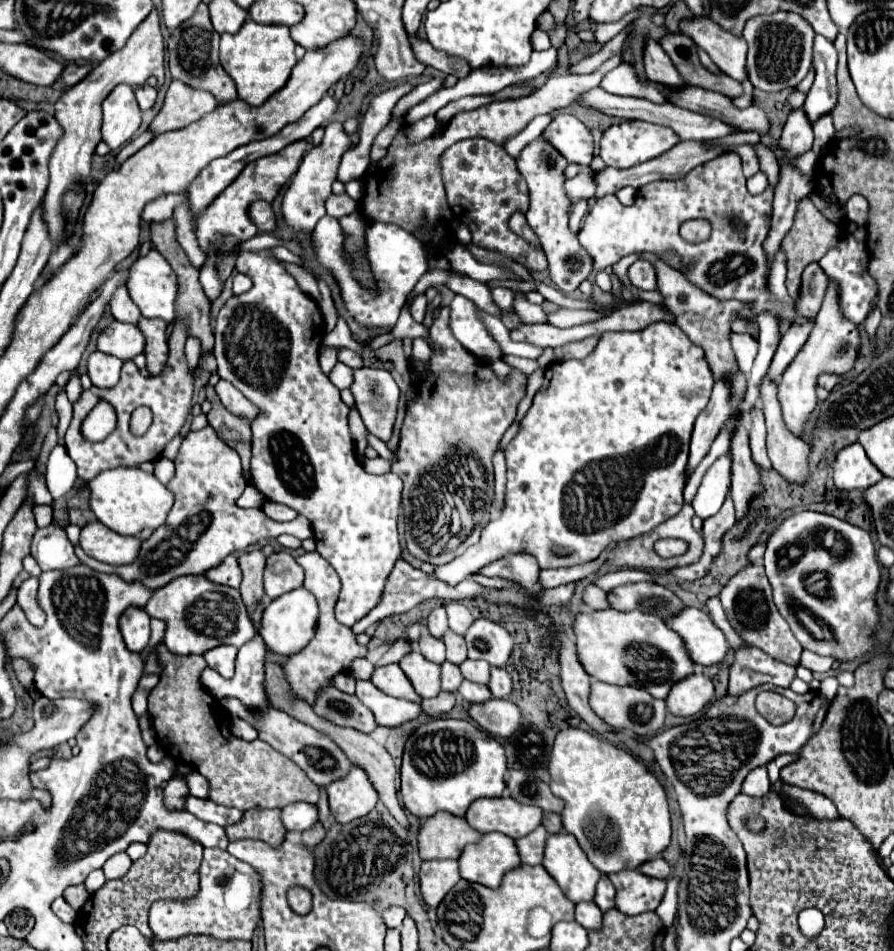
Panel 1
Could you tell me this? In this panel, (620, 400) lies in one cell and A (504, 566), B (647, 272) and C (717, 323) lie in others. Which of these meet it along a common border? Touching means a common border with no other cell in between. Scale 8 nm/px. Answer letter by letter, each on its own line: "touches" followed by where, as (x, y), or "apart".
A: touches (509, 555)
B: apart
C: touches (699, 347)

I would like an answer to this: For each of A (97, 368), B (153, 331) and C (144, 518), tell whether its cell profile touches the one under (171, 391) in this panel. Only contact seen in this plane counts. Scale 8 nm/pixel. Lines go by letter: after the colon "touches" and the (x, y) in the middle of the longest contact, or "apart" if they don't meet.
A: touches (114, 385)
B: touches (167, 351)
C: touches (112, 468)

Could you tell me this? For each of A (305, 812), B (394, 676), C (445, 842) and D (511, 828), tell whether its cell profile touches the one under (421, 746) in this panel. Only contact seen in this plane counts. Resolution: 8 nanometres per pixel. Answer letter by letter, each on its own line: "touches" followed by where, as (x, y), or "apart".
A: apart
B: apart
C: touches (446, 812)
D: touches (481, 798)

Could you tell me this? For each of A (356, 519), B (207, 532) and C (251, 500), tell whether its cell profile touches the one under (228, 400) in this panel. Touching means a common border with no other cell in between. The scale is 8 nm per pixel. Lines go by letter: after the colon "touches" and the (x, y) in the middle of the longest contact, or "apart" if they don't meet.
A: touches (243, 395)
B: apart
C: apart

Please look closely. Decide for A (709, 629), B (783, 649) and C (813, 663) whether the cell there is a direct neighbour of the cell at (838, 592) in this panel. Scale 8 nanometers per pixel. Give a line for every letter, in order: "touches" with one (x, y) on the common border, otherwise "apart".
A: apart
B: touches (778, 609)
C: touches (821, 655)

